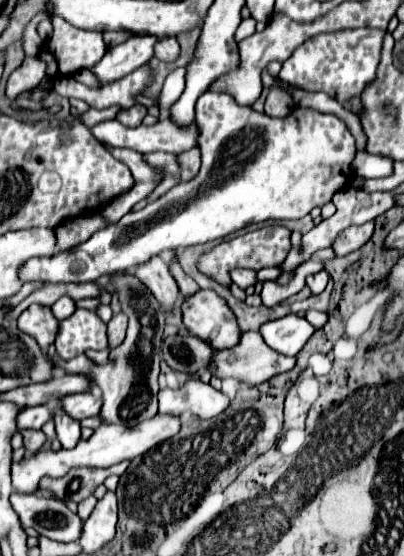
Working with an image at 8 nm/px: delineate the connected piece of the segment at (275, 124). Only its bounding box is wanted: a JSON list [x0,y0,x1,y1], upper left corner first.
[19,92,355,284]

